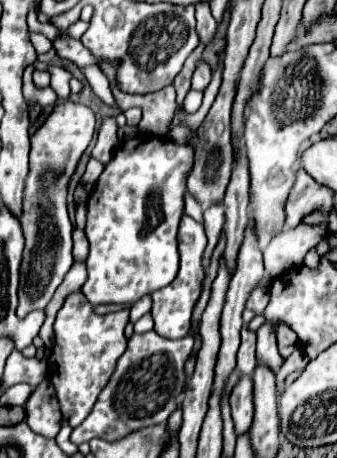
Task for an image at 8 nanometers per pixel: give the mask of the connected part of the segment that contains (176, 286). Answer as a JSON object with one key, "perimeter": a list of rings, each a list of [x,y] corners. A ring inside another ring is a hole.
{"perimeter":[[[188,214],[182,216],[180,220],[180,228],[178,228],[178,250],[180,250],[180,270],[178,276],[166,286],[160,288],[158,292],[152,292],[152,318],[154,318],[154,332],[158,332],[160,336],[166,336],[170,340],[178,340],[182,336],[190,334],[192,328],[192,308],[200,296],[200,284],[202,284],[202,252],[206,248],[206,234],[204,234],[204,226],[200,222],[196,222],[194,218],[190,218]]]}

